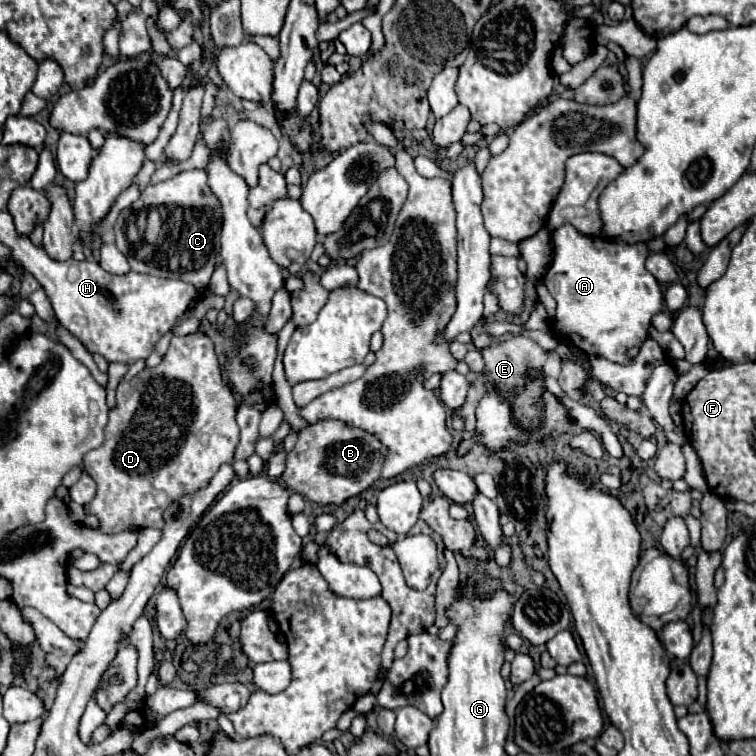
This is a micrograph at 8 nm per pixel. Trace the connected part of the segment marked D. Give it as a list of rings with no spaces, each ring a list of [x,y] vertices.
[[[204,332],[172,336],[170,348],[156,368],[144,368],[130,382],[122,380],[118,384],[116,406],[108,414],[104,434],[104,444],[84,456],[84,472],[88,472],[98,486],[94,500],[88,504],[90,514],[100,518],[102,528],[108,518],[114,518],[114,532],[146,526],[162,528],[162,512],[172,502],[174,492],[184,496],[204,488],[220,464],[232,462],[240,438],[236,400],[232,388],[222,378],[214,342]]]

